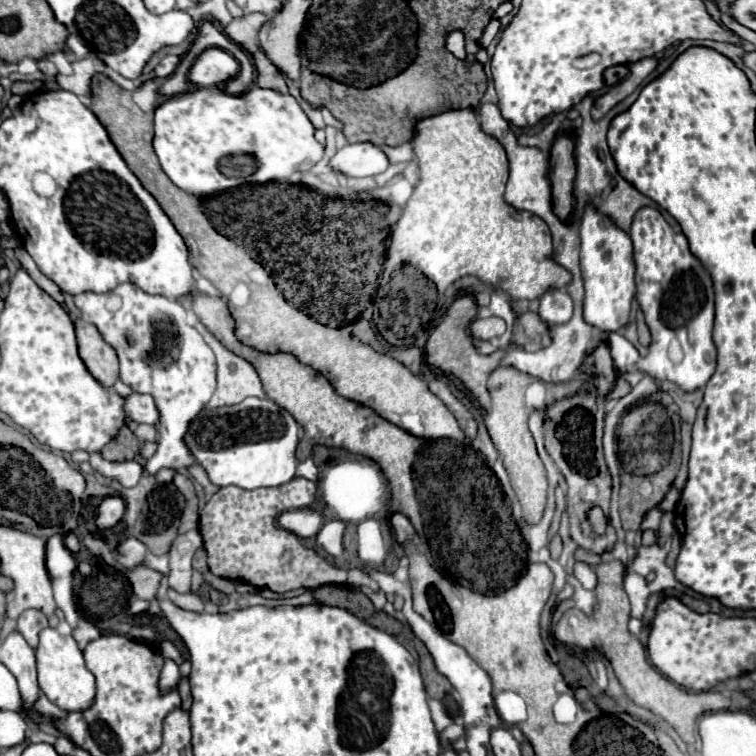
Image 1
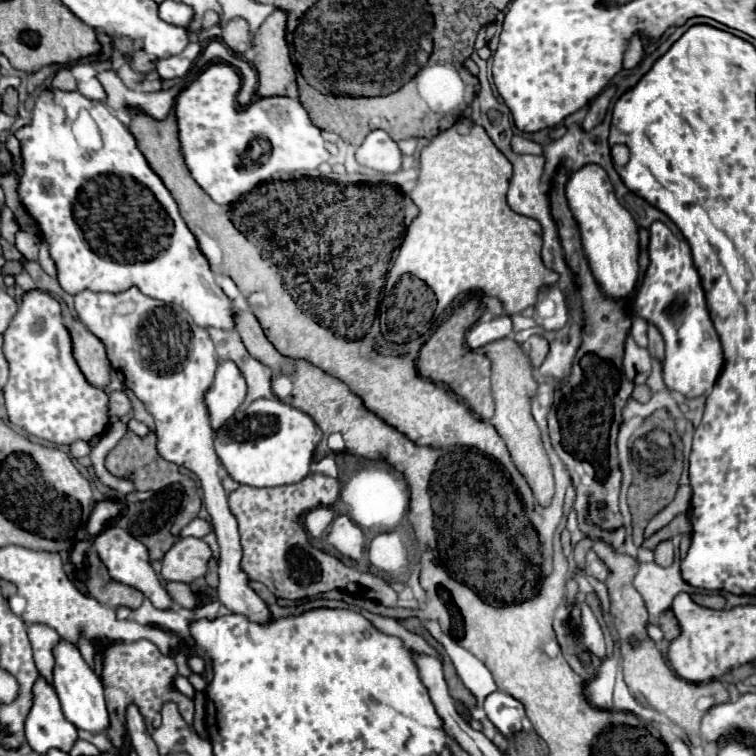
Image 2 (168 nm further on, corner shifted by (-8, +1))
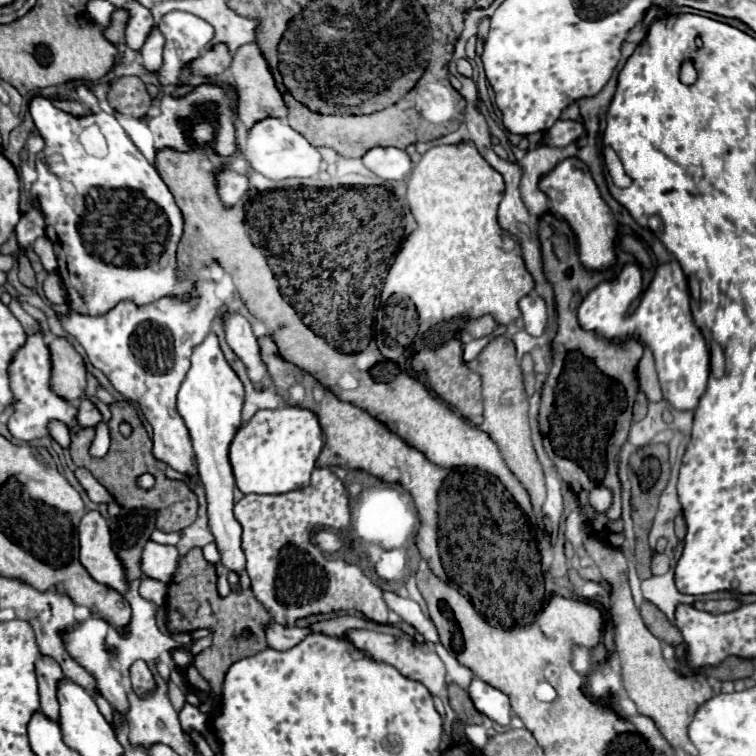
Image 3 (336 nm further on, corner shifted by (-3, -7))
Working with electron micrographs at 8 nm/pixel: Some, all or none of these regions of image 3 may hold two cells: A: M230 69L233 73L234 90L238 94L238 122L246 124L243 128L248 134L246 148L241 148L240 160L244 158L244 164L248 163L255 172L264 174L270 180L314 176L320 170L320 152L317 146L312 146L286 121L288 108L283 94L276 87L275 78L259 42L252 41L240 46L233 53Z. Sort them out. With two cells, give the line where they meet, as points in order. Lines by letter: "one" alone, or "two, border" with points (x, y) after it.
A: two, border (285, 120), (281, 117), (268, 116), (259, 119), (245, 130)

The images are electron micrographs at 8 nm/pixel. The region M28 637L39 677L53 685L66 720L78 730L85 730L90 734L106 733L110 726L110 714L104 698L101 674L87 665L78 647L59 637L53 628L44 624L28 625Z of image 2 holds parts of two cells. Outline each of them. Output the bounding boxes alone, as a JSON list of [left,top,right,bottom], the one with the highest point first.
[[28,624,62,685],[53,639,110,734]]

